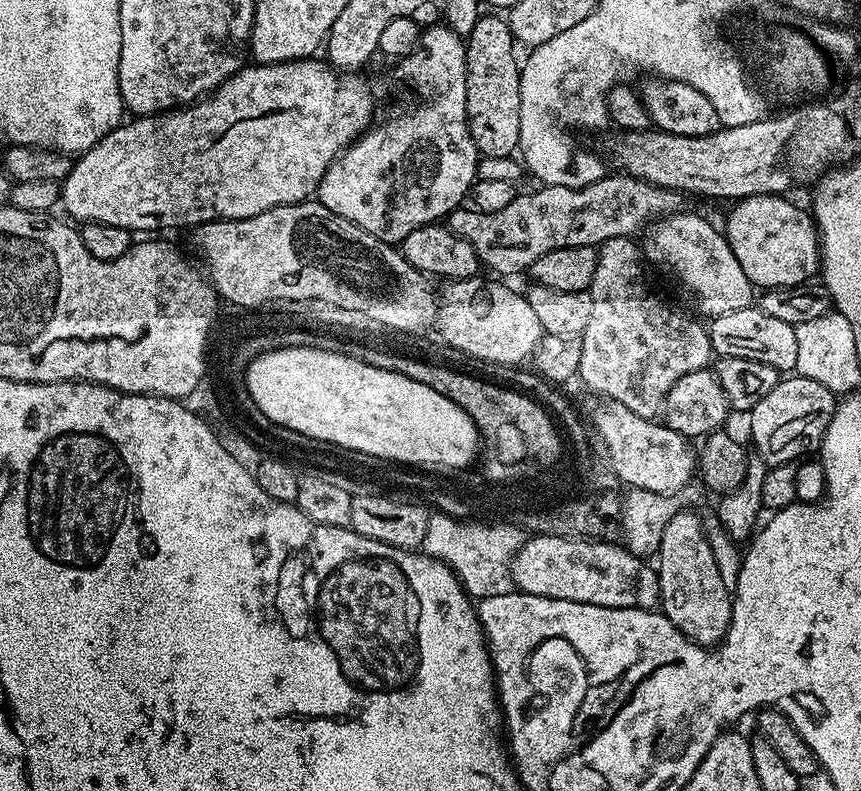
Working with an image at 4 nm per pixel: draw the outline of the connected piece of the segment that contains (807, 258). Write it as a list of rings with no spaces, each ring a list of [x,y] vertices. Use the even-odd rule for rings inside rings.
[[[759,195],[737,199],[728,212],[726,239],[738,266],[753,286],[760,290],[769,288],[794,288],[803,285],[818,272],[818,233],[815,223],[807,211],[795,208],[783,195]]]

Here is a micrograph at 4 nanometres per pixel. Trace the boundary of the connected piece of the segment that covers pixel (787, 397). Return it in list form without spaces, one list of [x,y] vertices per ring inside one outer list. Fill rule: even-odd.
[[[797,374],[780,379],[778,386],[774,386],[774,390],[767,392],[750,409],[755,451],[763,456],[764,463],[768,466],[785,464],[801,458],[807,452],[815,453],[824,439],[830,418],[836,413],[837,403],[833,392],[820,382]]]

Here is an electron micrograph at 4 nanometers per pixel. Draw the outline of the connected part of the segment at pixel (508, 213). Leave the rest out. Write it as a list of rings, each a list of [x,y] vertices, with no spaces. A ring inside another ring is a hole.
[[[556,185],[540,186],[537,189],[537,192],[532,192],[529,196],[517,194],[514,202],[506,206],[506,210],[467,212],[467,207],[464,206],[456,209],[454,230],[474,246],[485,269],[493,268],[504,276],[512,276],[515,272],[523,273],[534,261],[542,258],[542,254],[564,248],[564,242],[568,240],[572,214],[570,204],[574,204],[574,189]]]

